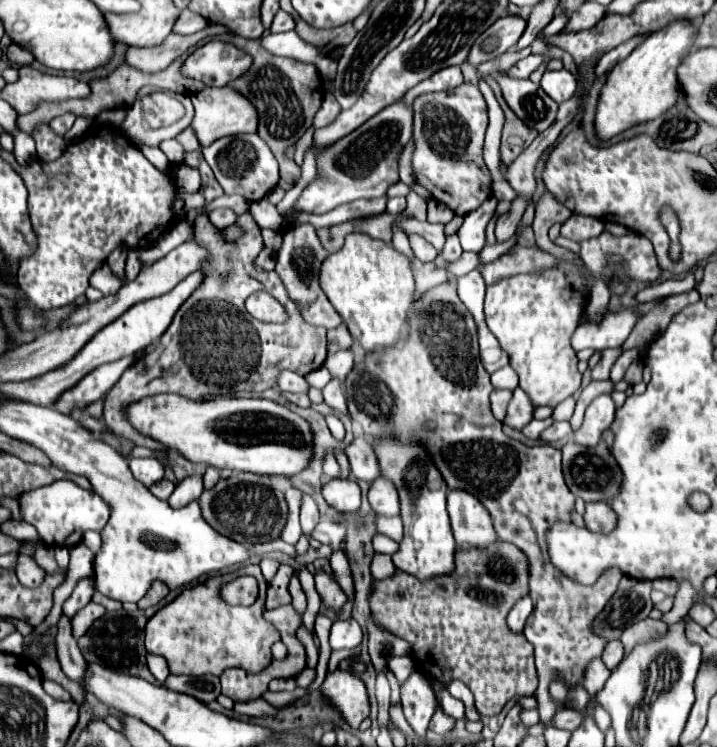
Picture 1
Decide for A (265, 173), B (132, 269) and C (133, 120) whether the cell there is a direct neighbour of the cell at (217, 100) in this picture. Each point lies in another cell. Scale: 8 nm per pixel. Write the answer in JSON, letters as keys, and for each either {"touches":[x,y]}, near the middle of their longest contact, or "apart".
{"A":{"touches":[226,136]},"B":"apart","C":{"touches":[194,110]}}

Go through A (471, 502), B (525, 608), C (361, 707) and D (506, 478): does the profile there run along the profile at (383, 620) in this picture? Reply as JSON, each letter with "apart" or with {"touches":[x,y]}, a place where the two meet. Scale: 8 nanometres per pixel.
{"A":{"touches":[478,546]},"B":{"touches":[507,615]},"C":"apart","D":{"touches":[527,560]}}

